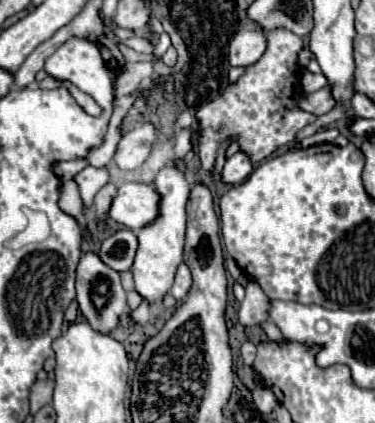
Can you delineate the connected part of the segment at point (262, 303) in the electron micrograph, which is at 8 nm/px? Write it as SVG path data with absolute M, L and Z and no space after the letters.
M249 281L245 291L247 291L247 295L245 295L241 309L239 309L241 325L249 327L249 325L265 323L269 319L267 309L271 307L271 299L263 293L263 289L255 281Z

